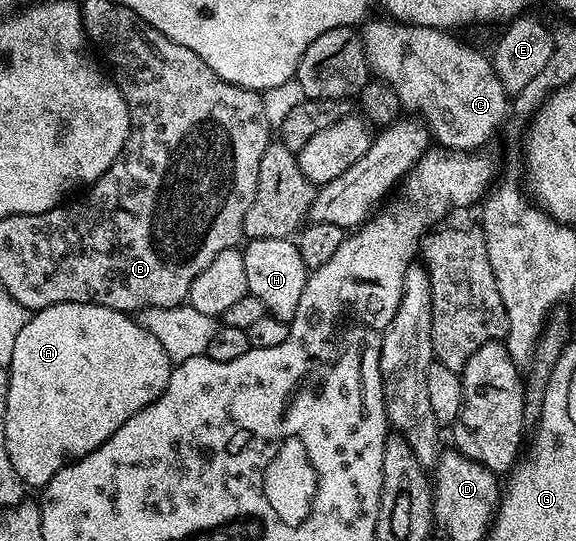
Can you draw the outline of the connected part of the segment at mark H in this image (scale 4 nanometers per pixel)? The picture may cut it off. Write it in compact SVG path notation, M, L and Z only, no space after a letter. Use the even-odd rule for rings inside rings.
M285 237L257 239L248 240L242 246L242 250L248 294L261 299L270 316L290 323L293 315L297 315L297 303L301 303L301 295L305 291L305 283L309 276L305 259L301 259L298 244Z

